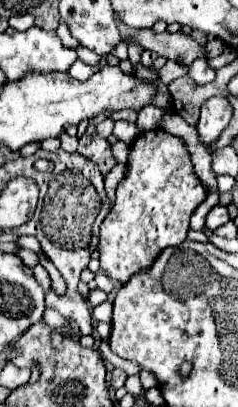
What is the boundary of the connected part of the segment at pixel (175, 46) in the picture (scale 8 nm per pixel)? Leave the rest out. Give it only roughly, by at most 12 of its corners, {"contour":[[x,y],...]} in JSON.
{"contour":[[120,25],[124,43],[190,65],[204,49],[186,33]]}

